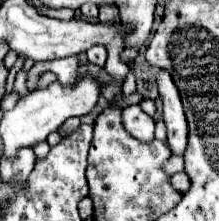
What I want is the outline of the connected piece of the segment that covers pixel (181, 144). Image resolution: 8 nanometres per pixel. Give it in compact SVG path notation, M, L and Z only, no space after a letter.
M159 70L157 74L159 96L163 100L163 120L167 126L167 144L173 154L183 154L187 148L187 120L181 106L179 90L171 80L167 70Z

